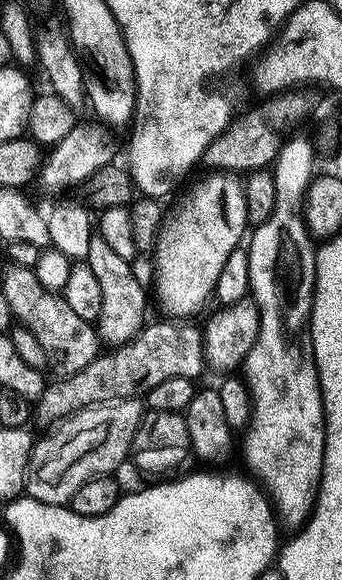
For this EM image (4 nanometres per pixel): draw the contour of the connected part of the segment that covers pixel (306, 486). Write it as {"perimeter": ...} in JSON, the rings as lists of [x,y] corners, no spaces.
{"perimeter":[[[301,253],[279,257],[273,267],[279,319],[261,316],[257,342],[247,358],[247,366],[253,372],[257,418],[251,421],[253,434],[245,441],[245,453],[261,472],[260,480],[280,518],[296,527],[304,526],[313,510],[325,458],[325,408],[321,406],[321,380],[307,332],[316,278],[317,255]]]}

